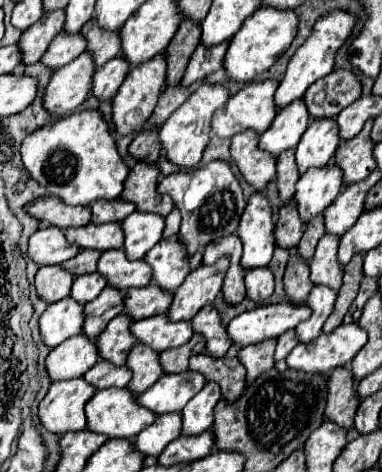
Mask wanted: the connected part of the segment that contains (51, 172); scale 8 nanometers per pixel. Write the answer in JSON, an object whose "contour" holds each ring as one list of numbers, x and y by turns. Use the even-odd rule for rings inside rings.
{"contour":[[81,111,49,123,27,135,21,145,23,165,31,177,47,189,49,195,59,197,65,205,93,205,97,199,117,199,123,191,123,181,129,173,121,161,107,123,97,111]]}

